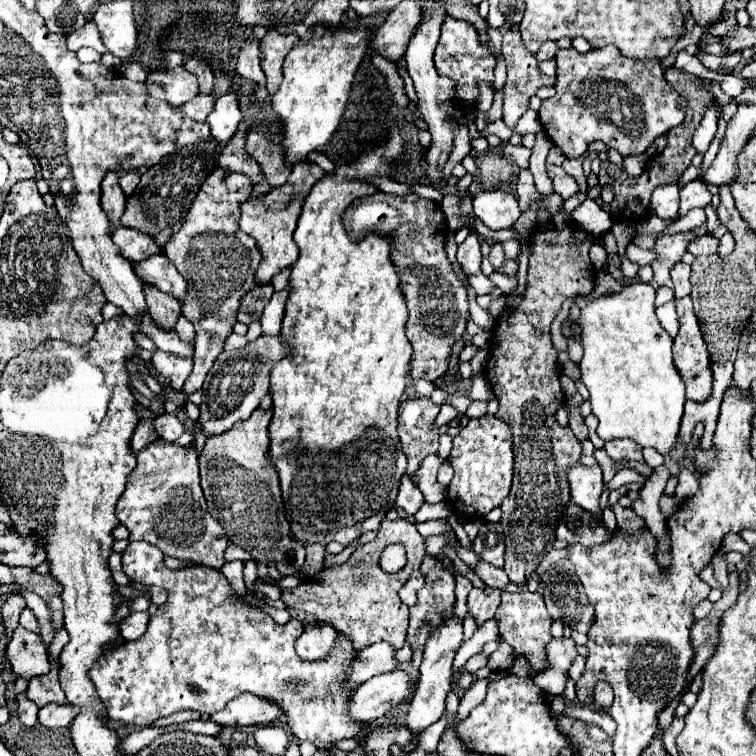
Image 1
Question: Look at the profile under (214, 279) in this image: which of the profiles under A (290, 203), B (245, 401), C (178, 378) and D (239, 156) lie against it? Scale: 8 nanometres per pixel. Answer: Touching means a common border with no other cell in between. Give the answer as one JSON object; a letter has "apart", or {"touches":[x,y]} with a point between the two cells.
{"A":{"touches":[251,237]},"B":{"touches":[209,370]},"C":{"touches":[189,374]},"D":{"touches":[236,171]}}

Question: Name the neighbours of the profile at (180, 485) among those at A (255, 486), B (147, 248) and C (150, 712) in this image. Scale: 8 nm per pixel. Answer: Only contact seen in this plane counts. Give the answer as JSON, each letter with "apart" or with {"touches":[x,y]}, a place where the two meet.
{"A":{"touches":[206,502]},"B":"apart","C":{"touches":[149,543]}}

